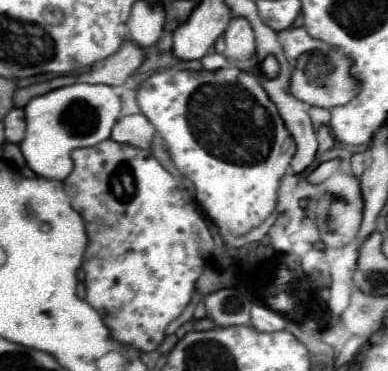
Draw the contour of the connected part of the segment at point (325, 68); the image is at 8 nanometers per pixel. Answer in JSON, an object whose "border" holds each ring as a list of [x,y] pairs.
{"border":[[[331,49],[329,53],[319,53],[319,51],[303,53],[297,59],[297,65],[295,65],[293,73],[291,73],[291,85],[289,85],[291,93],[299,101],[305,101],[305,103],[315,105],[315,107],[345,105],[357,95],[357,91],[361,87],[361,83],[355,77],[351,77],[349,67],[351,67],[351,59],[347,59],[337,49]]]}

